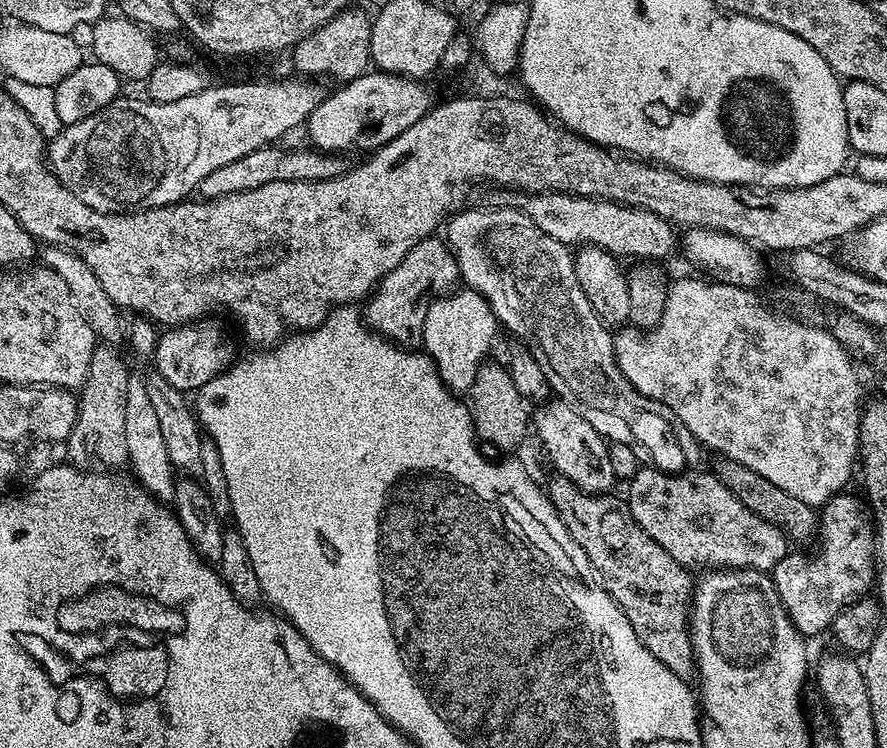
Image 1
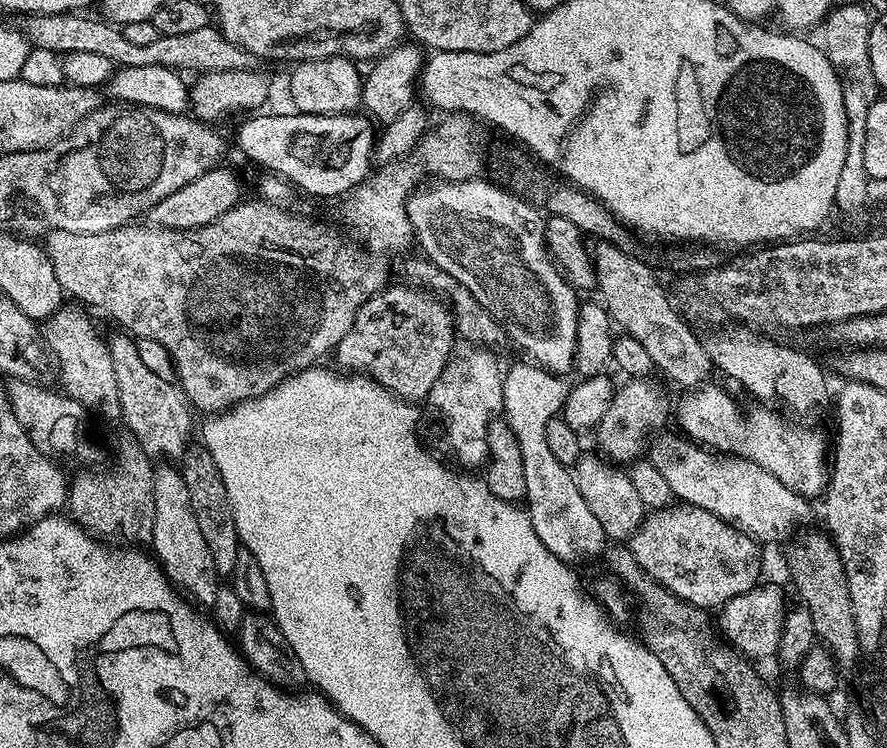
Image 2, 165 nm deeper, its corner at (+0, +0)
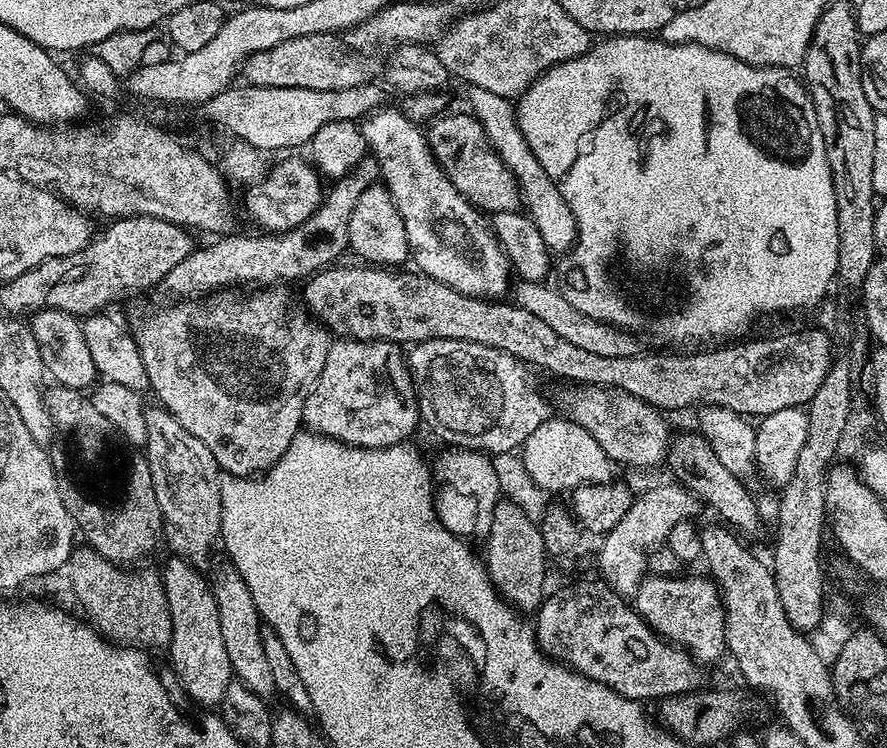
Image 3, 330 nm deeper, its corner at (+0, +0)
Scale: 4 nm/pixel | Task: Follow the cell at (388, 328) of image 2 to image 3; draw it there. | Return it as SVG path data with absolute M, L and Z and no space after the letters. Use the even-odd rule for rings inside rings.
M388 340L333 341L322 374L306 398L303 418L311 431L357 448L389 448L409 441L421 419L401 345Z

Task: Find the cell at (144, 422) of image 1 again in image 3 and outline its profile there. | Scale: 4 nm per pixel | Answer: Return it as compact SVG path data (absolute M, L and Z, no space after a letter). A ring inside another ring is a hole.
M179 556L171 558L161 575L171 616L170 666L191 701L204 708L214 708L223 703L226 687L234 678L223 645L217 602L207 577L203 577L197 567Z

